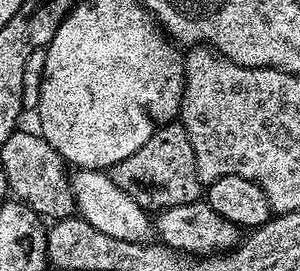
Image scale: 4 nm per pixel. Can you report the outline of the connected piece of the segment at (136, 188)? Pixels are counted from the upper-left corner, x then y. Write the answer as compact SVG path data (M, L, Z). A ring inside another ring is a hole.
M161 125L134 155L126 155L122 163L112 166L110 176L114 183L147 211L159 211L178 207L182 203L201 200L202 182L194 159L194 147L190 147L190 135L183 125Z

